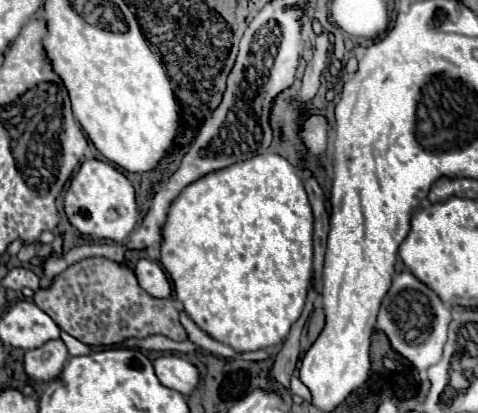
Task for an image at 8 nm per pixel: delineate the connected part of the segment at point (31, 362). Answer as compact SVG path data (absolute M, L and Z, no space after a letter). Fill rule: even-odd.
M53 339L25 353L25 371L31 379L45 383L59 377L61 367L67 359L69 359L69 353L65 343L61 339Z

